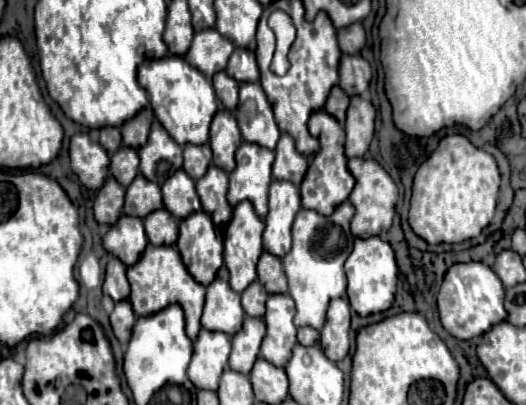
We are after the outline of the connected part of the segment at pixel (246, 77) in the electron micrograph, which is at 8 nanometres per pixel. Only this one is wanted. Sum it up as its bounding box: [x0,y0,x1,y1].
[225,49,261,83]

